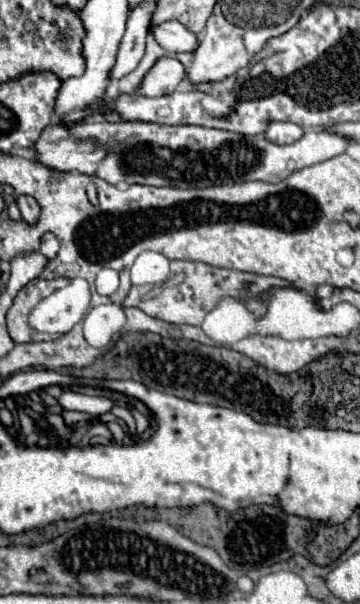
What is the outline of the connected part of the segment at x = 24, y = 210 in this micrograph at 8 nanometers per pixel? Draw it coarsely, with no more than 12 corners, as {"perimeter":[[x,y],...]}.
{"perimeter":[[17,197],[25,223],[39,221],[39,205],[33,197]]}

